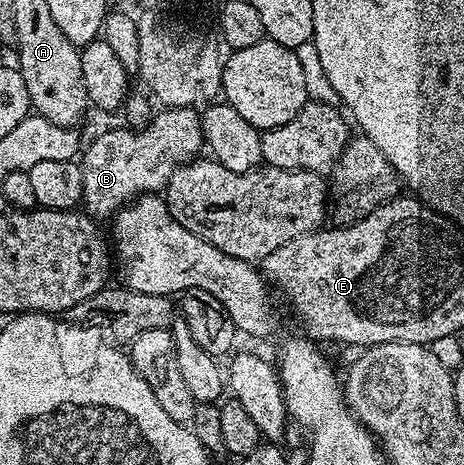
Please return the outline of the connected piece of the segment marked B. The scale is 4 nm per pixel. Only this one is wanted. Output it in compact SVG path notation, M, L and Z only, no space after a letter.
M162 108L154 112L149 124L142 129L109 129L101 133L93 142L84 146L79 157L83 189L81 202L84 212L94 219L112 218L134 199L144 195L153 195L164 190L169 176L181 165L187 165L202 152L205 135L201 130L201 113L196 108Z

